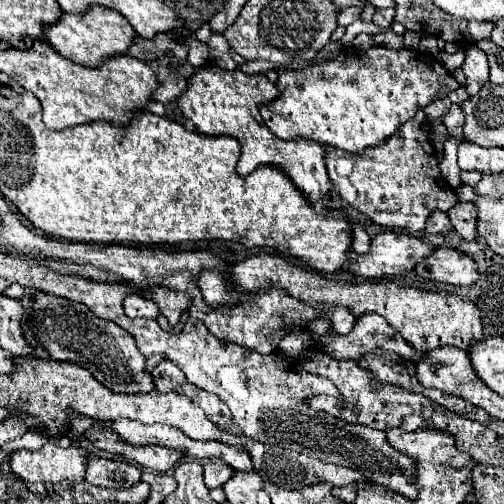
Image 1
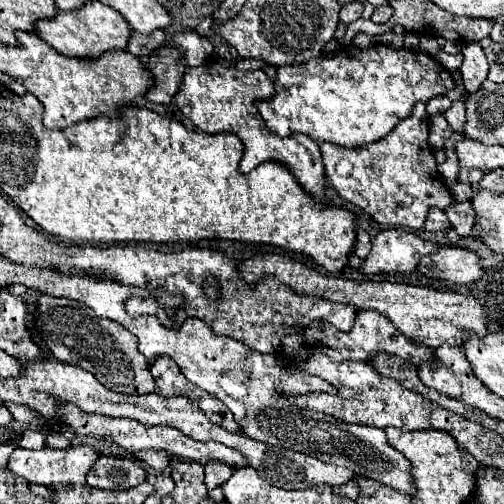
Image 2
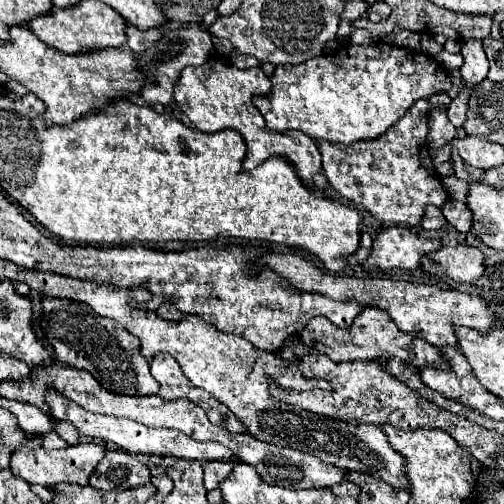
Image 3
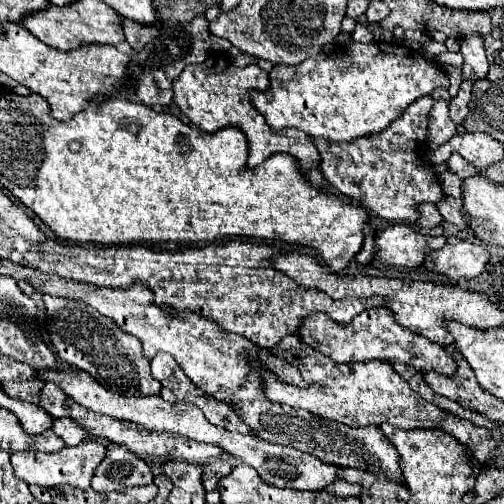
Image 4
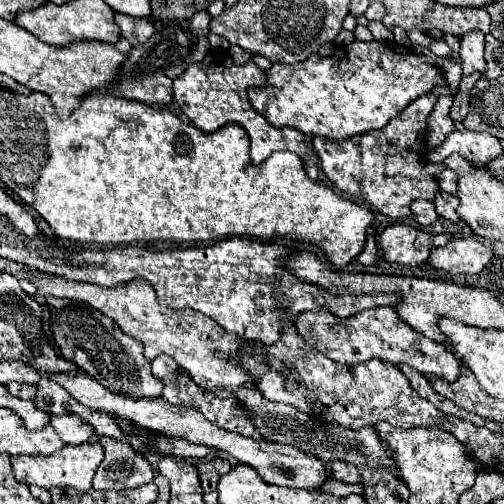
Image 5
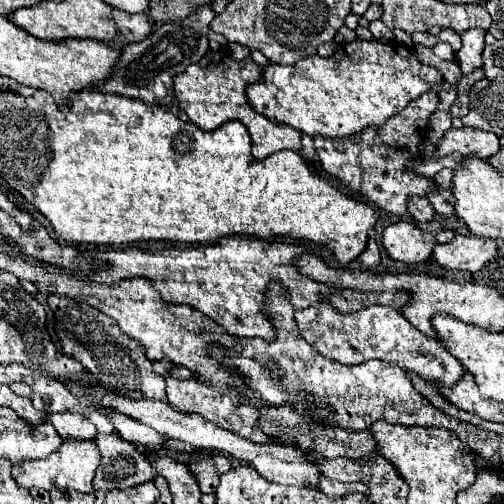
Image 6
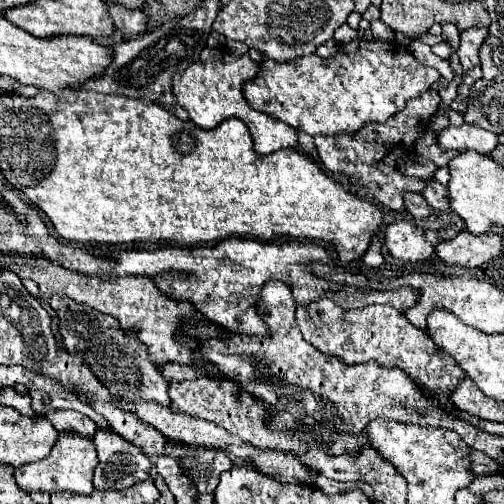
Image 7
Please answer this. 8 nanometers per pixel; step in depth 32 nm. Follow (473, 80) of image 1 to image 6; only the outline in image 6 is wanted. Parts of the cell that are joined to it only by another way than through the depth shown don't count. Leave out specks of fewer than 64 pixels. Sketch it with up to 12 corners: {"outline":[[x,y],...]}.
{"outline":[[484,32],[462,34],[456,54],[464,74],[482,68]]}

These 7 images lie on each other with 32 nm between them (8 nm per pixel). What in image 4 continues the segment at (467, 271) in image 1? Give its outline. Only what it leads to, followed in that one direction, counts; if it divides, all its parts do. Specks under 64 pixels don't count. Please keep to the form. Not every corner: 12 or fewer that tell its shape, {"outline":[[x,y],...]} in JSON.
{"outline":[[468,240],[428,252],[424,266],[454,280],[472,280],[488,262]]}

